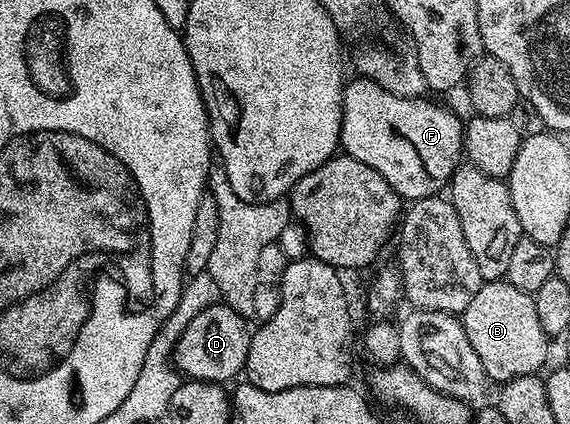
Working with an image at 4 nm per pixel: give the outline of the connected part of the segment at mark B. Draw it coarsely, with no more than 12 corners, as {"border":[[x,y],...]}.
{"border":[[484,282],[462,315],[496,384],[548,358],[532,295]]}

